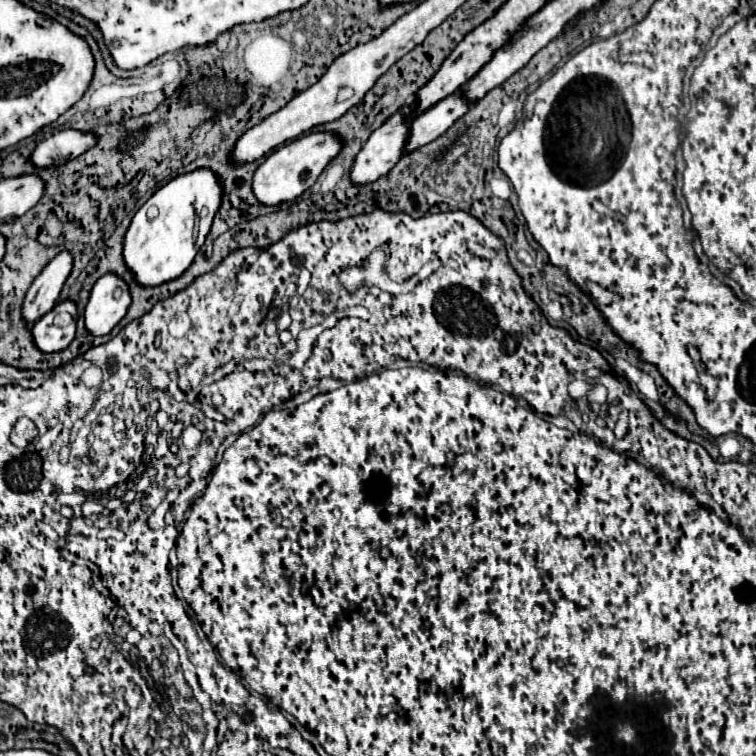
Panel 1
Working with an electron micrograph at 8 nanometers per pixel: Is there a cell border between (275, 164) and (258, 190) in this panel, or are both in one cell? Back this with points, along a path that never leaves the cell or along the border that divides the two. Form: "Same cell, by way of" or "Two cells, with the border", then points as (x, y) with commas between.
Same cell, by way of (278, 184)

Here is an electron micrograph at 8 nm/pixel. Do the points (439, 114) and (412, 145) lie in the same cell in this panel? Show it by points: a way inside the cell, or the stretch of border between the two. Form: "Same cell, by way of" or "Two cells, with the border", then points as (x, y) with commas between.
Same cell, by way of (427, 131)

